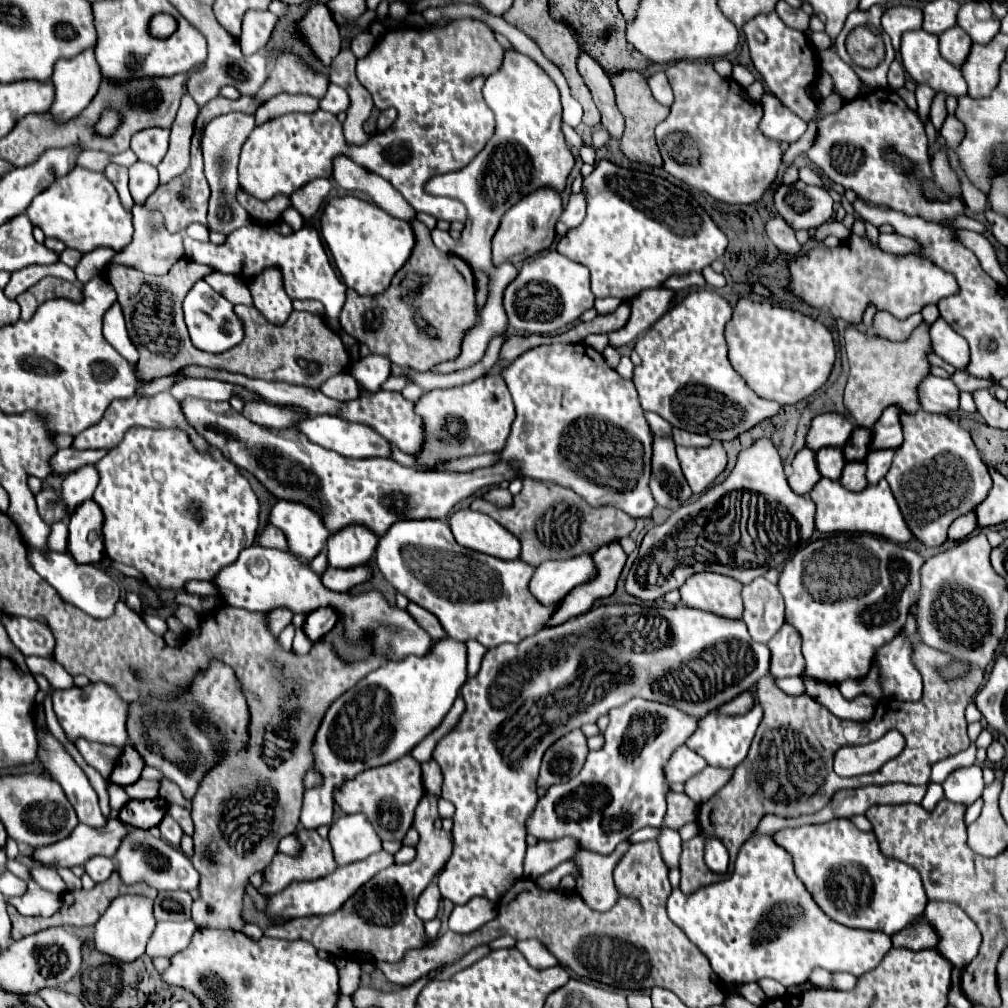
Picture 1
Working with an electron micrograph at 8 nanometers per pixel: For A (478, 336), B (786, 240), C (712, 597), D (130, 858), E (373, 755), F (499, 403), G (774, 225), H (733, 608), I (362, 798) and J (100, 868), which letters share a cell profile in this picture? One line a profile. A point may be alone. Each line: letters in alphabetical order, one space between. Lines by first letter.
A
B G
C H
D
E
F
I
J

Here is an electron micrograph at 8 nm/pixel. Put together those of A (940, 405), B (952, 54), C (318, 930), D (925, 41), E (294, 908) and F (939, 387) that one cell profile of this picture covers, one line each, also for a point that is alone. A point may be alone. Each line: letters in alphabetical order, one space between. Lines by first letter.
A F
B
C
D
E

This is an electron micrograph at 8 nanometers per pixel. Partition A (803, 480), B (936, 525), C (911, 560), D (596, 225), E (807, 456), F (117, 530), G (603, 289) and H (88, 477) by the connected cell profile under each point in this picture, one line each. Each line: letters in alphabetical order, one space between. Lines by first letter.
A E
B
C
D G
F
H

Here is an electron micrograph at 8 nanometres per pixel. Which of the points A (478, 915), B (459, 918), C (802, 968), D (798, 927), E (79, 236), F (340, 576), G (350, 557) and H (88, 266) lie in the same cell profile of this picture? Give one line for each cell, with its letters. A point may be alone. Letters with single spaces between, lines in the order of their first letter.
A B
C D
E
F
G
H

